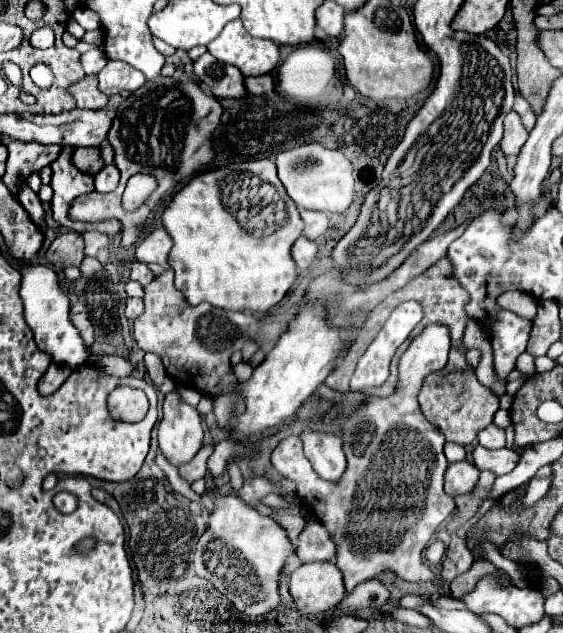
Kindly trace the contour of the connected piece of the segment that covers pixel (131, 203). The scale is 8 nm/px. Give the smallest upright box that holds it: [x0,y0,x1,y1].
[124,174,156,210]

